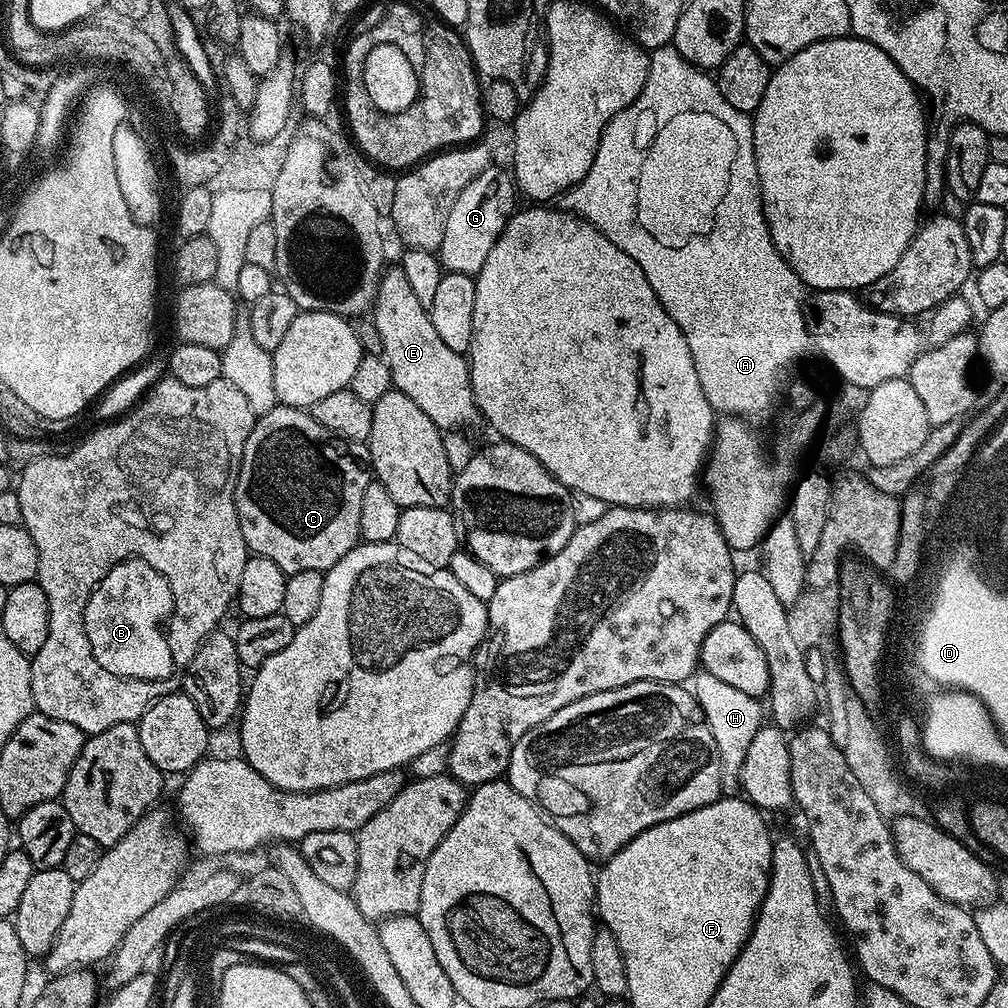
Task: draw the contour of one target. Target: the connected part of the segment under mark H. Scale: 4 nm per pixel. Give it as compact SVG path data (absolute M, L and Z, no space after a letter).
M703 670L695 673L690 688L700 703L704 720L710 734L714 734L714 742L718 746L720 765L724 771L720 779L720 791L725 797L735 797L741 791L740 771L742 762L746 762L746 750L750 750L750 742L754 742L754 734L758 734L762 726L763 720L760 719L765 719L765 709L757 697L742 694L742 690L734 690L734 686L721 682L719 678L714 678L714 674Z

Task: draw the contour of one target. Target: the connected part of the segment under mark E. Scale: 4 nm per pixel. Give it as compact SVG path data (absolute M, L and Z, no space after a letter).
M399 266L389 267L381 276L370 318L382 337L382 355L392 375L395 391L406 394L406 398L415 402L418 410L423 410L426 418L442 430L460 430L465 427L463 424L478 420L469 361L438 338L428 310L418 302Z

